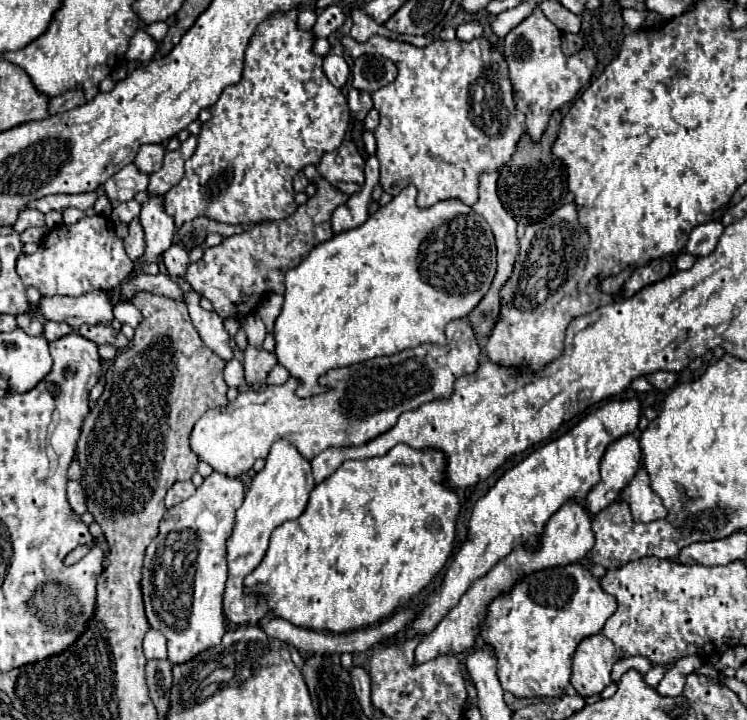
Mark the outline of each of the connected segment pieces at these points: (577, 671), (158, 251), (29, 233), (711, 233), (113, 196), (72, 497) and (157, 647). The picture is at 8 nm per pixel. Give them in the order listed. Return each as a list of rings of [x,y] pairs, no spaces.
[[[597,633],[583,639],[573,655],[571,685],[579,695],[601,693],[611,683],[611,667],[617,661],[613,643]]]
[[[155,195],[141,207],[139,223],[145,231],[145,253],[141,255],[139,263],[157,263],[163,251],[171,247],[175,233],[173,217],[163,211],[163,197]]]
[[[41,225],[41,227],[29,227],[29,229],[25,229],[23,233],[21,233],[21,241],[23,243],[41,243],[43,241],[43,237],[47,235],[47,227],[45,225]]]
[[[711,221],[711,223],[701,223],[699,227],[695,227],[695,231],[691,231],[689,235],[689,241],[685,245],[685,251],[695,255],[695,257],[701,257],[701,255],[709,255],[719,237],[723,235],[723,223],[721,221]]]
[[[129,163],[105,181],[105,191],[111,201],[131,201],[135,193],[147,189],[147,179],[149,175],[143,175],[135,163]]]
[[[69,481],[69,485],[67,485],[67,499],[69,499],[69,503],[71,503],[71,507],[73,507],[73,511],[77,515],[83,515],[87,511],[85,491],[83,491],[79,481]]]
[[[149,629],[143,639],[143,653],[147,659],[167,659],[167,639],[163,633]]]

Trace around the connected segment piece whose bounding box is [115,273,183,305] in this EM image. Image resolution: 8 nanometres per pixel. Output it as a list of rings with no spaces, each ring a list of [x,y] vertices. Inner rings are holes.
[[[159,273],[159,275],[139,275],[129,283],[121,283],[121,293],[115,297],[115,305],[131,299],[137,291],[151,291],[155,295],[165,295],[183,301],[183,289],[177,285],[177,281],[173,281],[165,273]]]

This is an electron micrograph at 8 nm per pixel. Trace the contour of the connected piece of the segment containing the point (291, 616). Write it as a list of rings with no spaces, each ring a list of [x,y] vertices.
[[[405,443],[395,445],[383,457],[343,461],[333,475],[329,475],[327,479],[323,479],[321,483],[317,483],[311,489],[307,509],[301,513],[301,517],[297,517],[295,521],[287,521],[273,531],[265,559],[245,579],[245,583],[247,583],[245,591],[247,593],[259,591],[267,599],[273,615],[277,615],[281,619],[287,619],[289,623],[293,623],[297,627],[303,627],[303,629],[329,631],[329,633],[349,633],[349,631],[357,631],[361,627],[379,623],[381,619],[389,617],[397,607],[407,605],[411,601],[411,597],[417,595],[421,589],[425,589],[433,581],[433,577],[441,571],[441,567],[447,563],[447,559],[451,555],[453,541],[455,541],[455,523],[457,523],[457,515],[461,511],[461,501],[459,501],[459,495],[453,489],[445,487],[445,473],[447,473],[447,459],[445,459],[443,451],[433,449],[433,447],[413,449]]]

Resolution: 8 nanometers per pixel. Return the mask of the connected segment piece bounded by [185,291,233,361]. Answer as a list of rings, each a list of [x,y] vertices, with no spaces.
[[[187,291],[185,293],[185,303],[189,307],[191,321],[193,321],[195,329],[199,331],[201,339],[205,341],[205,345],[215,355],[219,355],[223,361],[231,361],[233,359],[233,351],[229,347],[231,337],[229,337],[229,333],[227,333],[227,329],[223,325],[223,319],[217,313],[205,311],[199,305],[199,295],[195,291]]]

